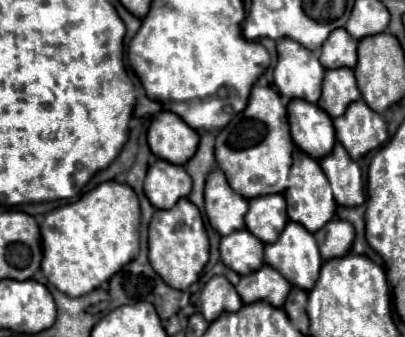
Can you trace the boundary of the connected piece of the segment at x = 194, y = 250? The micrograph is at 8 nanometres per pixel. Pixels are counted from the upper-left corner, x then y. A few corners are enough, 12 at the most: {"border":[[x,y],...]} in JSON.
{"border":[[197,206],[155,210],[149,262],[167,286],[187,290],[207,260]]}

